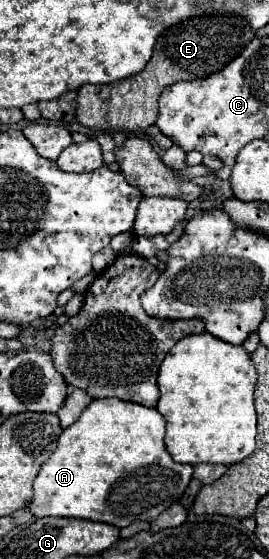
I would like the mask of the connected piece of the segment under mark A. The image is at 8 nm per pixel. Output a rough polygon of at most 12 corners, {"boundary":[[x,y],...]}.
{"boundary":[[94,400],[40,468],[34,516],[124,528],[184,494],[156,408]]}

